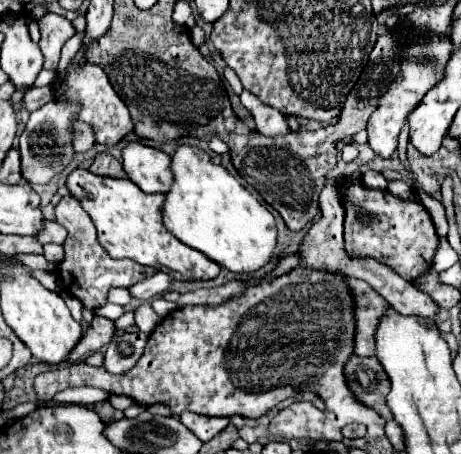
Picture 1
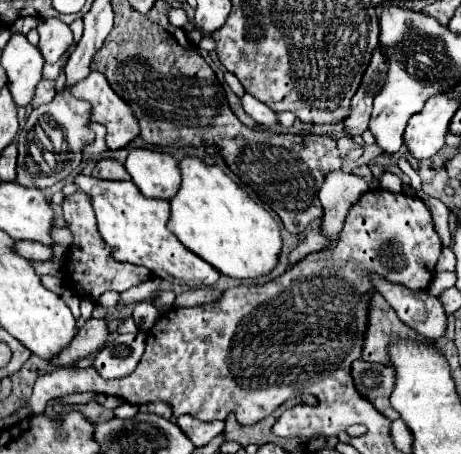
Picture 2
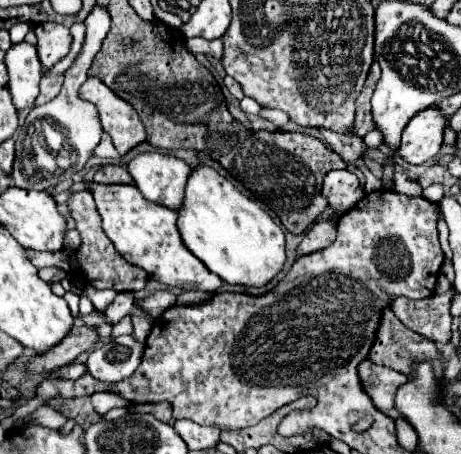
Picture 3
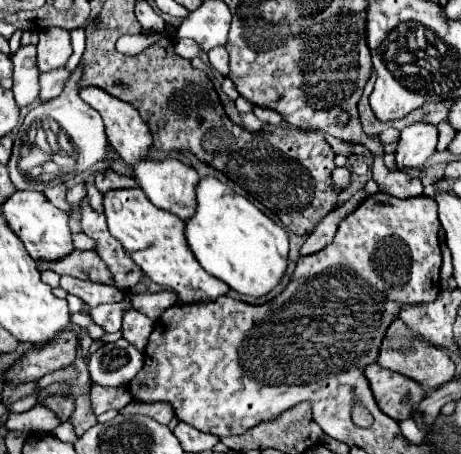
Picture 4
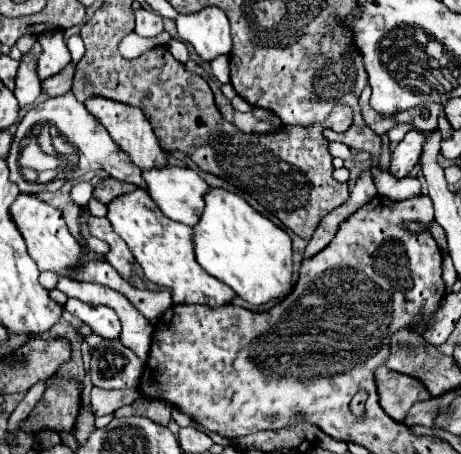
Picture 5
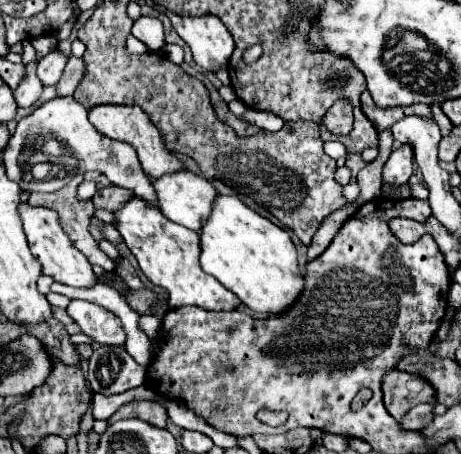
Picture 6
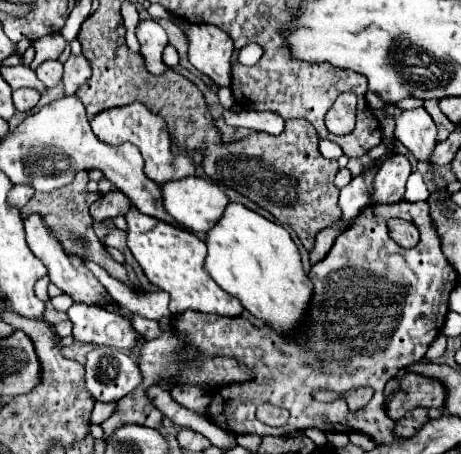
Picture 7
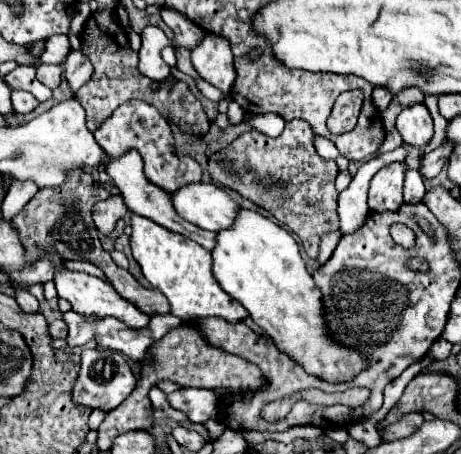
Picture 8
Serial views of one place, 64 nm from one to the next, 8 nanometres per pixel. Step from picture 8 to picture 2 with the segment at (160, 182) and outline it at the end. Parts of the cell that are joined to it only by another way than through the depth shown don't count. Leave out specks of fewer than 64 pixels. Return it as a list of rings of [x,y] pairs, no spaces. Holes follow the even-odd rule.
[[[92,70],[84,80],[72,86],[72,96],[92,104],[92,122],[106,128],[106,146],[116,150],[140,134],[130,106],[110,88],[102,72]]]

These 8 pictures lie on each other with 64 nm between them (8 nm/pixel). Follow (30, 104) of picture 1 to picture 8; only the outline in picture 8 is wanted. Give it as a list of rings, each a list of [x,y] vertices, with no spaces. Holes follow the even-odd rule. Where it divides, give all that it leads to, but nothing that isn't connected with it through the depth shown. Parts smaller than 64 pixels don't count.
[[[70,52],[64,62],[64,68],[66,68],[68,86],[72,92],[76,92],[92,78],[92,62],[82,52]]]

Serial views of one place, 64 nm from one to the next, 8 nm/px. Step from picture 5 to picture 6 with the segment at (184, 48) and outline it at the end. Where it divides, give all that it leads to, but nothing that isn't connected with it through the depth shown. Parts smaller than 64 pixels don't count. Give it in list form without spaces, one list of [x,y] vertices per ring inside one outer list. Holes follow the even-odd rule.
[[[166,44],[166,46],[164,46],[164,52],[166,52],[168,60],[172,60],[174,64],[182,64],[182,60],[184,60],[184,50],[182,50],[178,44]]]

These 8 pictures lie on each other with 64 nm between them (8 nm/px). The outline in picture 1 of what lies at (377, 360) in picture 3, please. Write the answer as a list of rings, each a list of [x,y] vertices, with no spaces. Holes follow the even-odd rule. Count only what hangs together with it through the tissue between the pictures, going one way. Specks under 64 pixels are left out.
[[[352,278],[352,296],[354,296],[354,320],[356,320],[356,336],[354,336],[354,352],[358,356],[372,356],[374,354],[374,332],[376,322],[382,310],[388,308],[384,298],[376,294],[376,290],[362,280]]]

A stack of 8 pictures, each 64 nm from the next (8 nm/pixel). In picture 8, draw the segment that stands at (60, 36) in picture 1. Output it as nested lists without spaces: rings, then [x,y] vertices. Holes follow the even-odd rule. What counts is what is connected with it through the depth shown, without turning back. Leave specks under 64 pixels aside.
[[[44,64],[38,66],[38,80],[48,88],[56,88],[62,80],[62,66],[60,64]]]

